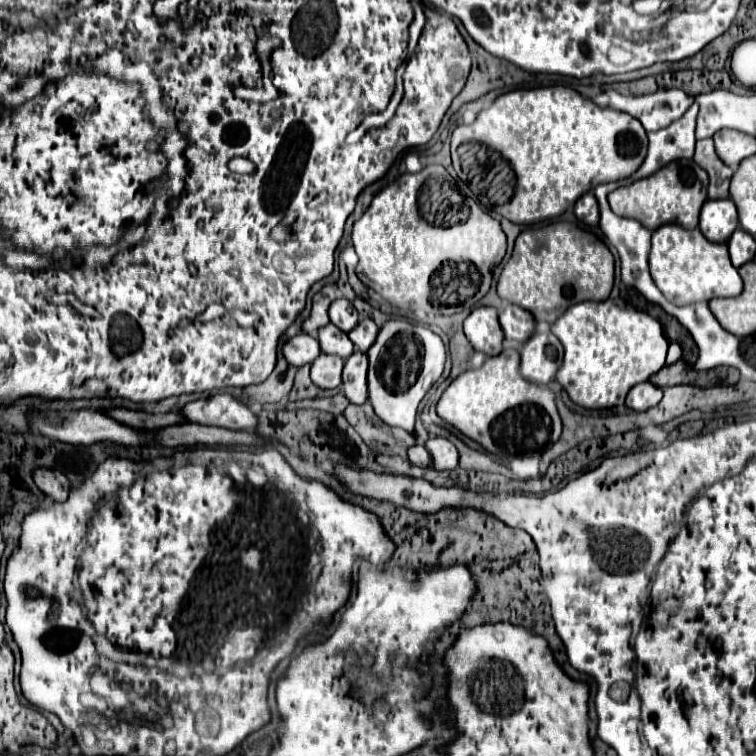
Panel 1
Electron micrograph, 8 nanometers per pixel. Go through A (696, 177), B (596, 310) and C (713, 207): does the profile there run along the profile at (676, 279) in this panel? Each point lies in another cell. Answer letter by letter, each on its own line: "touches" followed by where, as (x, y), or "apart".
A: touches (677, 223)
B: apart
C: touches (709, 239)

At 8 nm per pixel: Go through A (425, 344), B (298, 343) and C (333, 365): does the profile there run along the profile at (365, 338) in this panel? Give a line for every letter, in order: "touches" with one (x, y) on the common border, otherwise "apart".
A: touches (375, 339)
B: apart
C: apart

